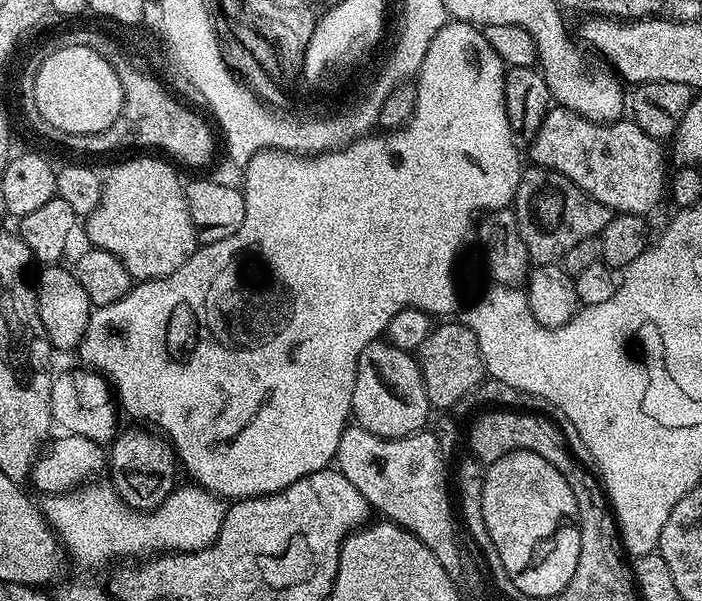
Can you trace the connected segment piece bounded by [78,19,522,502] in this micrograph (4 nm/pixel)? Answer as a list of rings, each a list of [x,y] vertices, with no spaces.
[[[449,19],[442,30],[438,30],[415,77],[416,106],[405,127],[381,131],[381,136],[365,134],[359,140],[331,152],[297,154],[269,148],[254,154],[243,169],[246,218],[242,218],[242,226],[238,226],[234,234],[209,244],[200,244],[196,253],[185,264],[178,266],[174,274],[133,283],[132,289],[118,298],[118,302],[95,309],[78,349],[79,363],[111,381],[123,415],[125,412],[132,422],[151,426],[166,434],[179,467],[188,471],[187,479],[191,483],[225,501],[235,502],[281,492],[286,490],[286,486],[298,482],[298,478],[306,478],[329,467],[336,458],[338,438],[342,438],[344,429],[350,424],[354,378],[362,350],[387,333],[390,318],[394,318],[398,310],[420,308],[435,317],[444,318],[447,312],[459,306],[460,284],[456,281],[456,259],[468,235],[471,232],[473,235],[474,217],[479,212],[496,212],[509,207],[516,199],[516,187],[522,171],[521,149],[512,137],[506,114],[505,71],[504,60],[498,56],[494,46],[490,46],[477,25]]]

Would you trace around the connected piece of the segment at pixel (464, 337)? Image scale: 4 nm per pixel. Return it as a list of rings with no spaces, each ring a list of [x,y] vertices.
[[[440,322],[432,329],[432,333],[426,338],[426,342],[422,342],[422,346],[418,349],[418,363],[420,373],[424,379],[426,386],[426,394],[428,395],[429,405],[433,409],[444,408],[440,410],[452,410],[456,403],[463,396],[468,396],[480,384],[480,379],[485,379],[484,359],[478,350],[478,338],[468,328],[467,323],[460,324],[444,324],[448,322]]]

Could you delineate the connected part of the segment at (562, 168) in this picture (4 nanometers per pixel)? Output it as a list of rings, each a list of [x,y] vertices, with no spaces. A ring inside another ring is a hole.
[[[559,106],[549,107],[546,118],[538,130],[538,134],[530,145],[533,165],[560,172],[574,186],[578,186],[586,194],[590,194],[598,202],[612,209],[613,213],[634,214],[647,217],[666,196],[666,174],[664,178],[664,160],[666,164],[666,148],[661,141],[650,138],[646,130],[637,126],[631,118],[613,120],[610,124],[599,124],[593,120],[582,118],[578,113]]]

